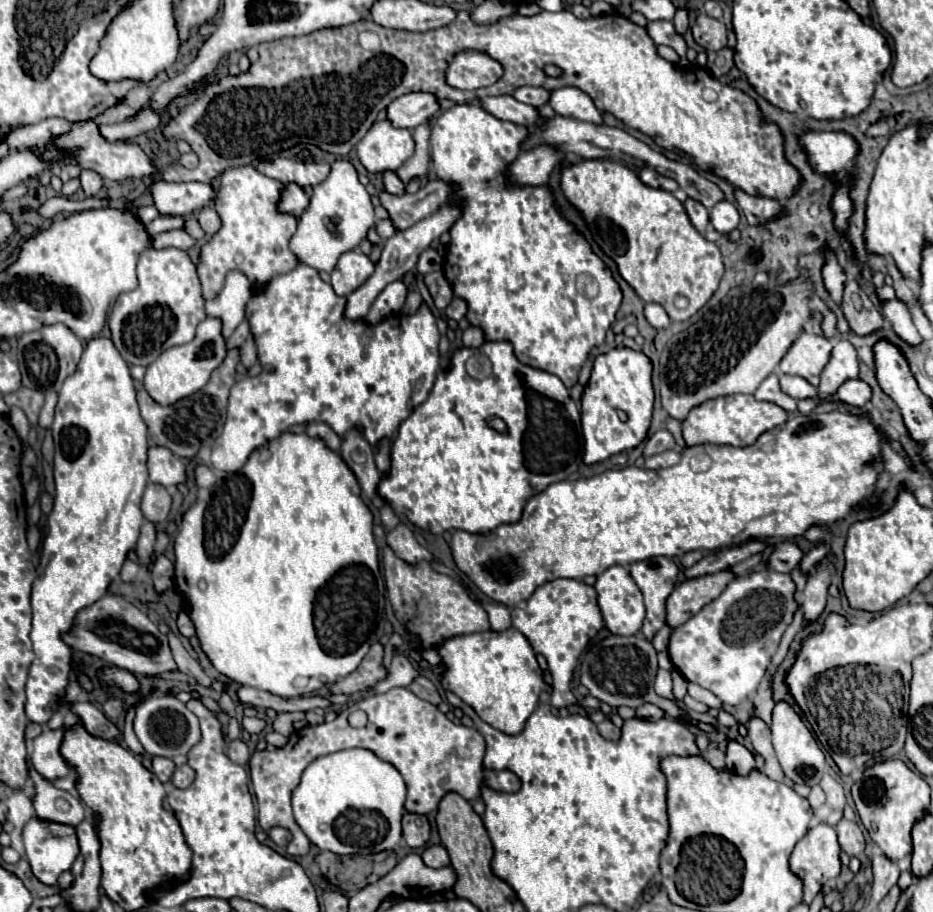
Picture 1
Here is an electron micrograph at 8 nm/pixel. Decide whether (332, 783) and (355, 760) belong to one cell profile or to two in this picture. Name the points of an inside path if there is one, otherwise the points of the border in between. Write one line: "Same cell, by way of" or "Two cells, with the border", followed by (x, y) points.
Same cell, by way of (344, 773)

